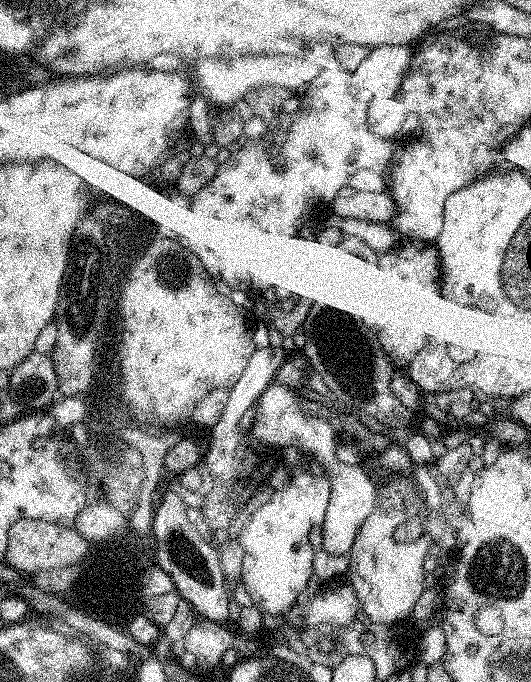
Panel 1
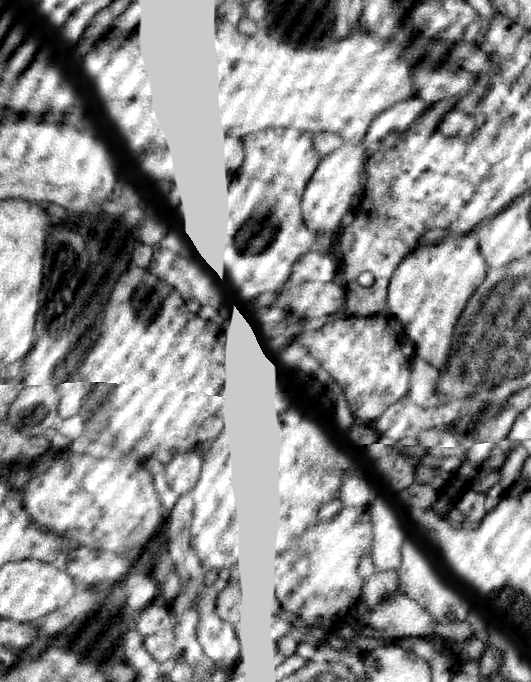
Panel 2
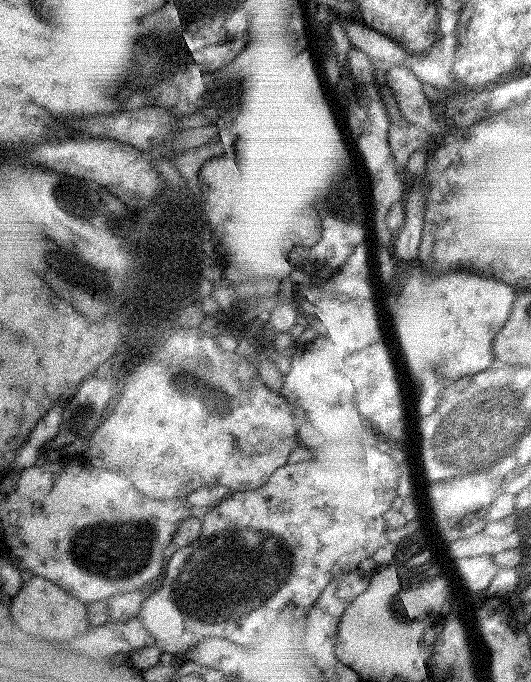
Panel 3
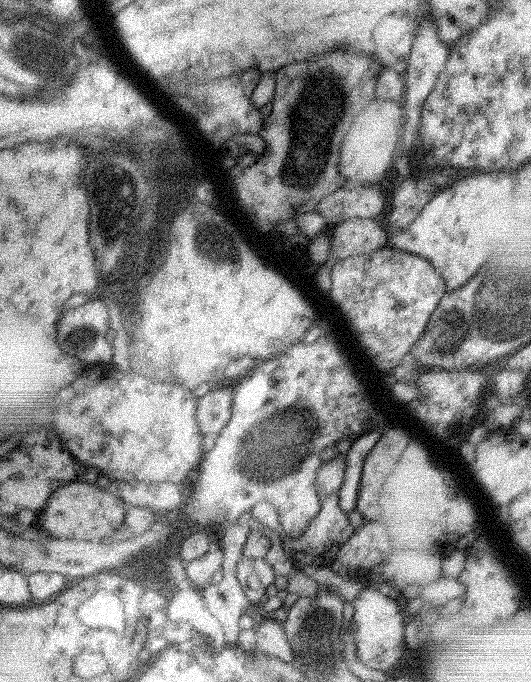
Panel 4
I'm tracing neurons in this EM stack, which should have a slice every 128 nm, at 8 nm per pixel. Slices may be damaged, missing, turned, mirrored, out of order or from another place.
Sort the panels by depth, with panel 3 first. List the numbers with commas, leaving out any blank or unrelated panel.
3, 4, 2, 1

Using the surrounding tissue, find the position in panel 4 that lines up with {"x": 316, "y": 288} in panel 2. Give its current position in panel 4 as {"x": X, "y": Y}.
{"x": 355, "y": 224}

